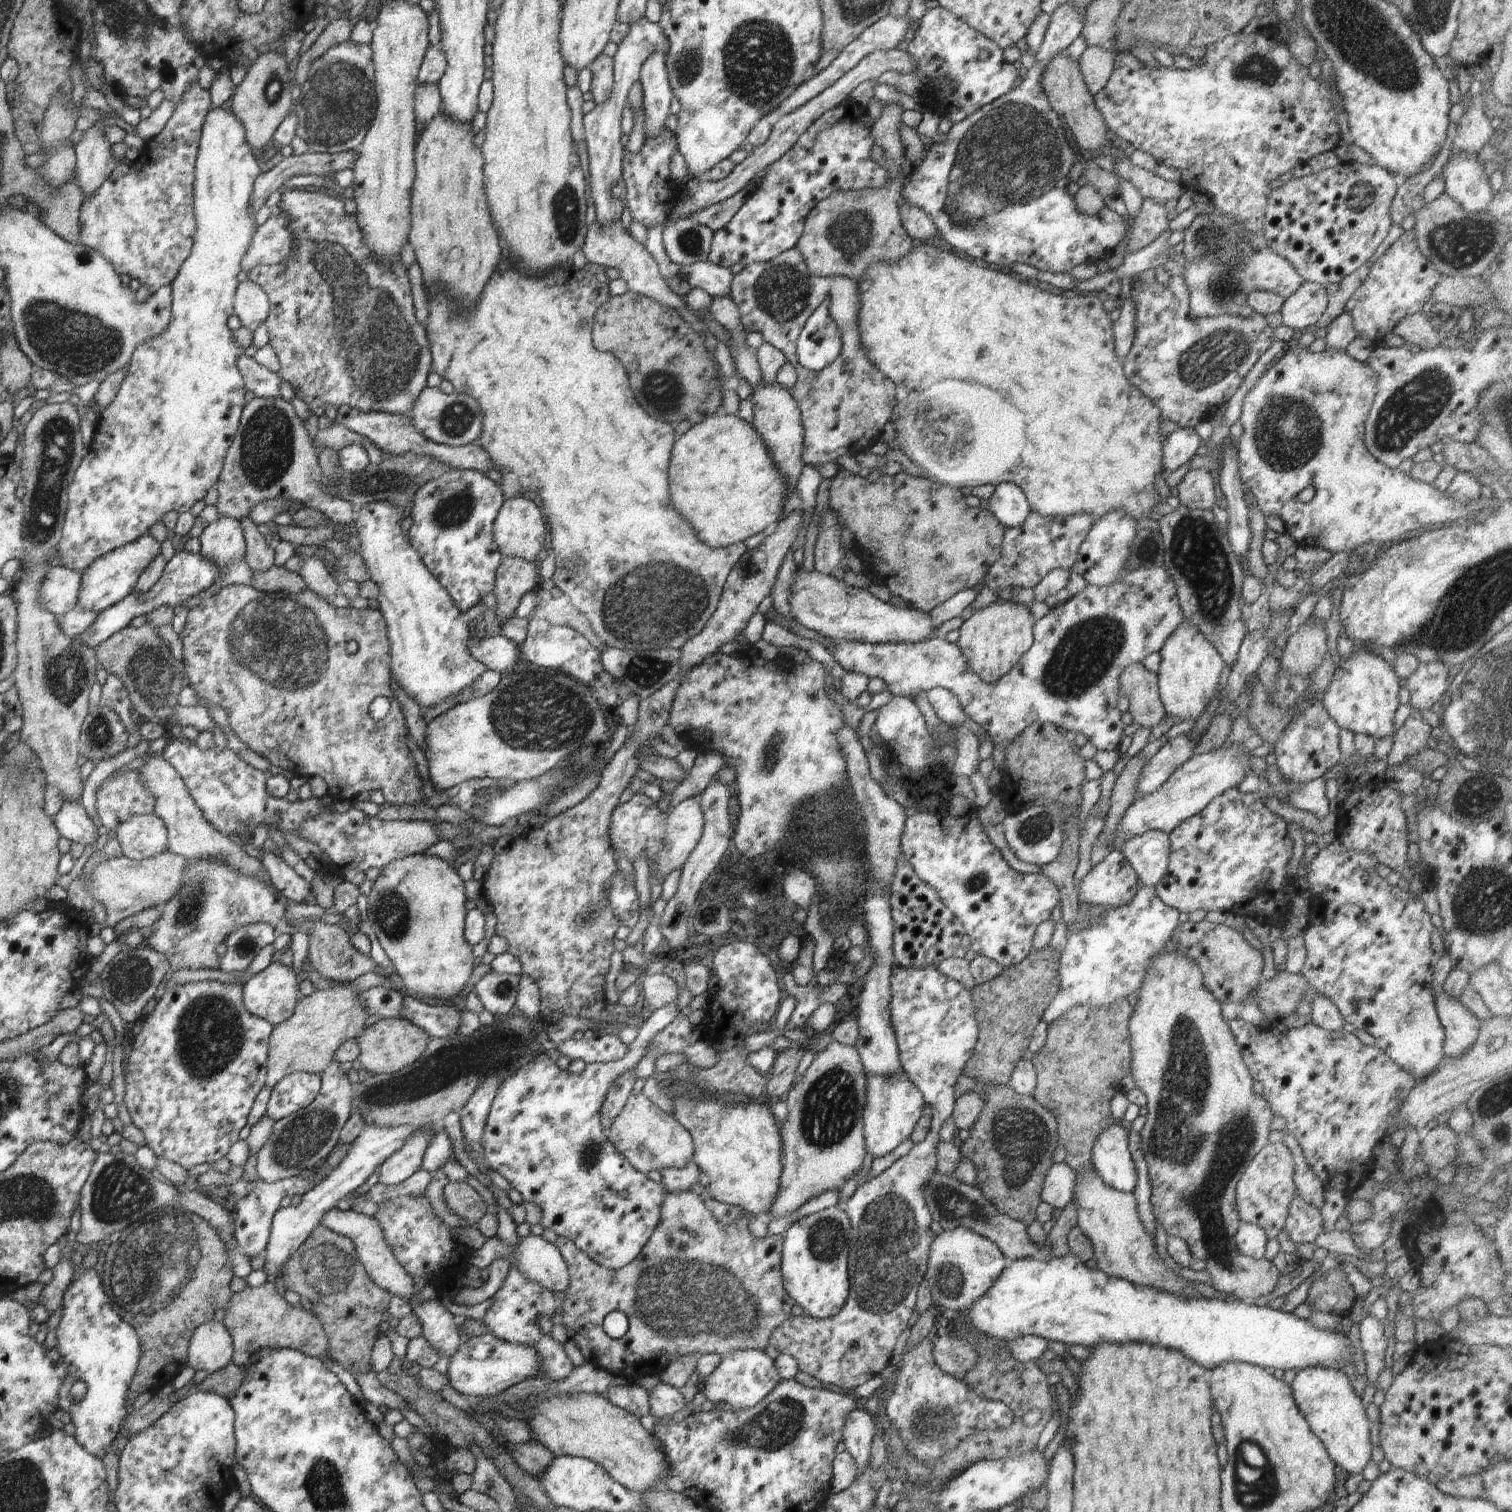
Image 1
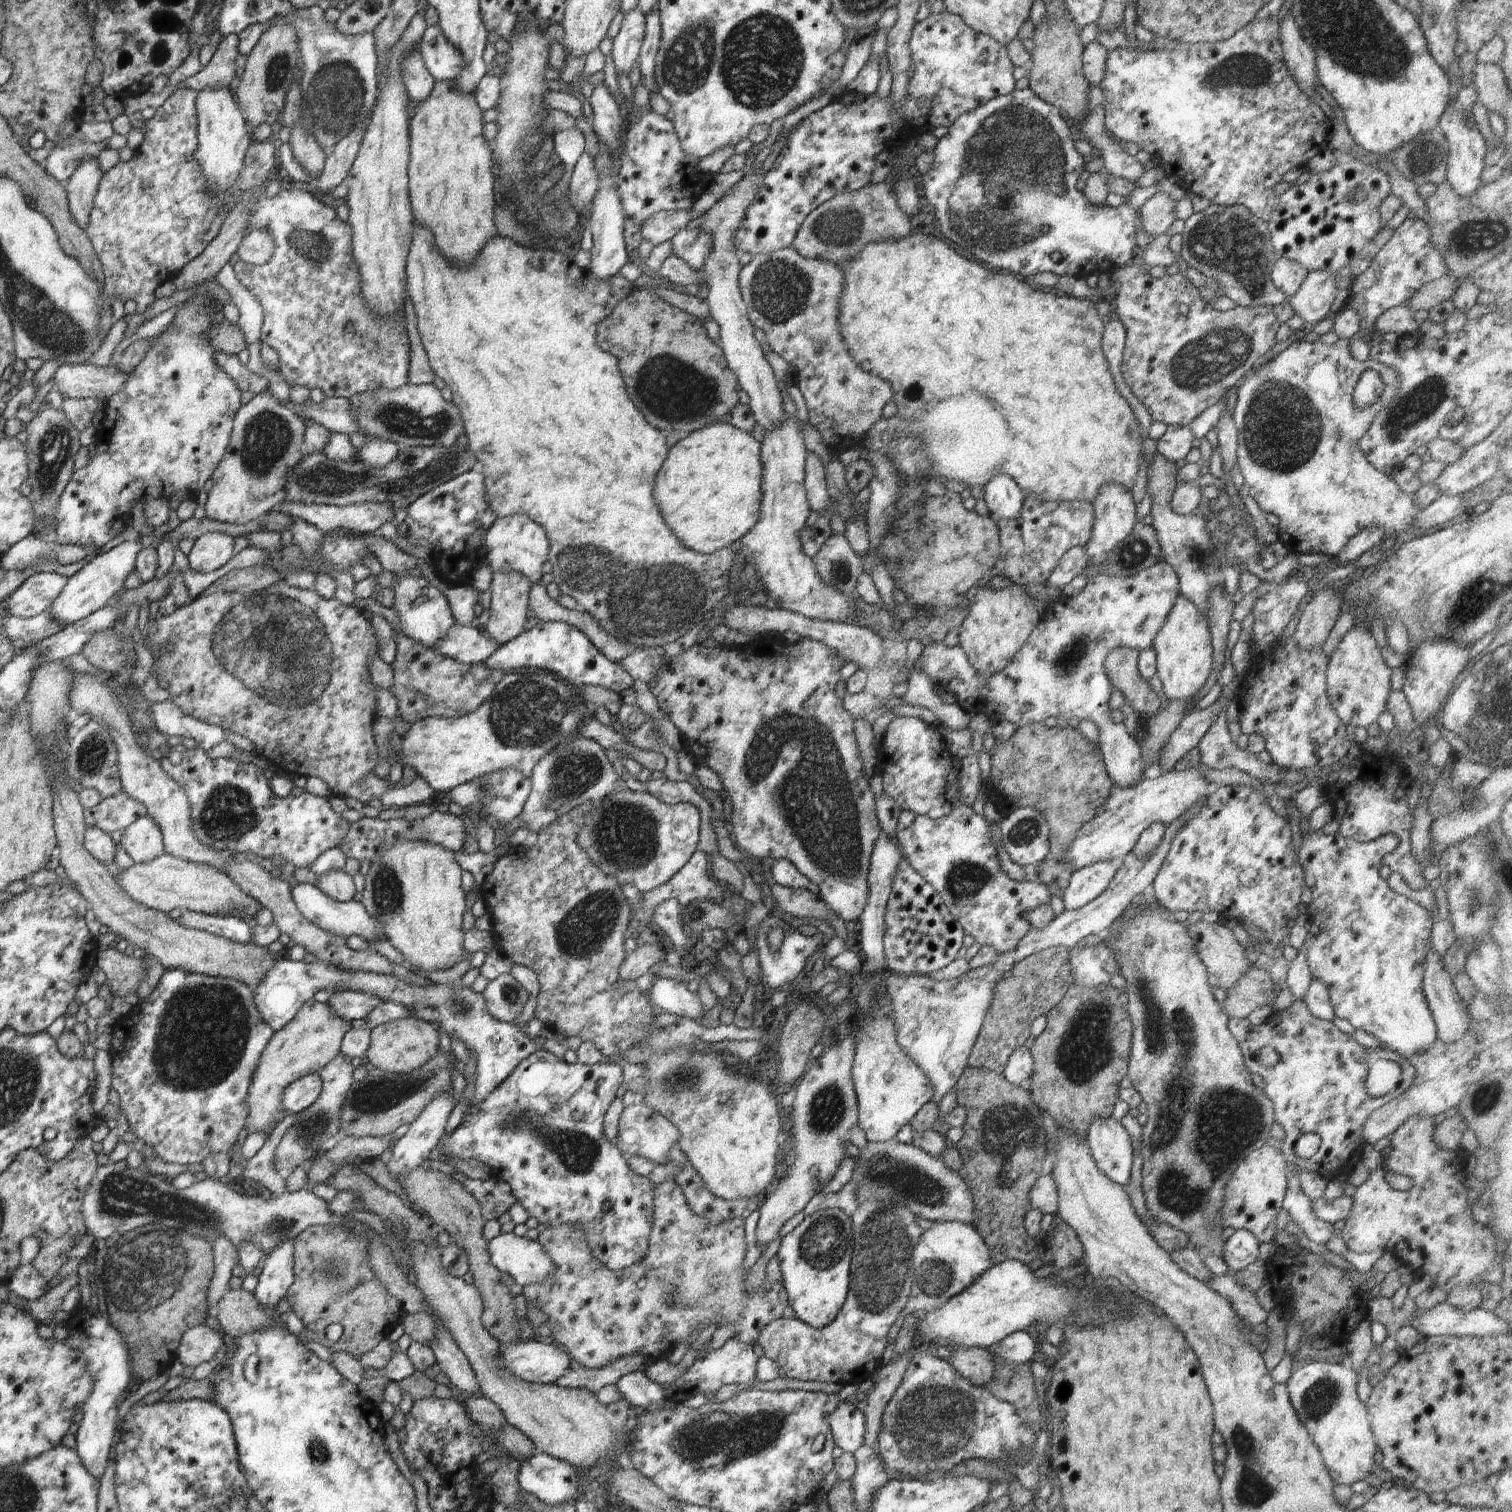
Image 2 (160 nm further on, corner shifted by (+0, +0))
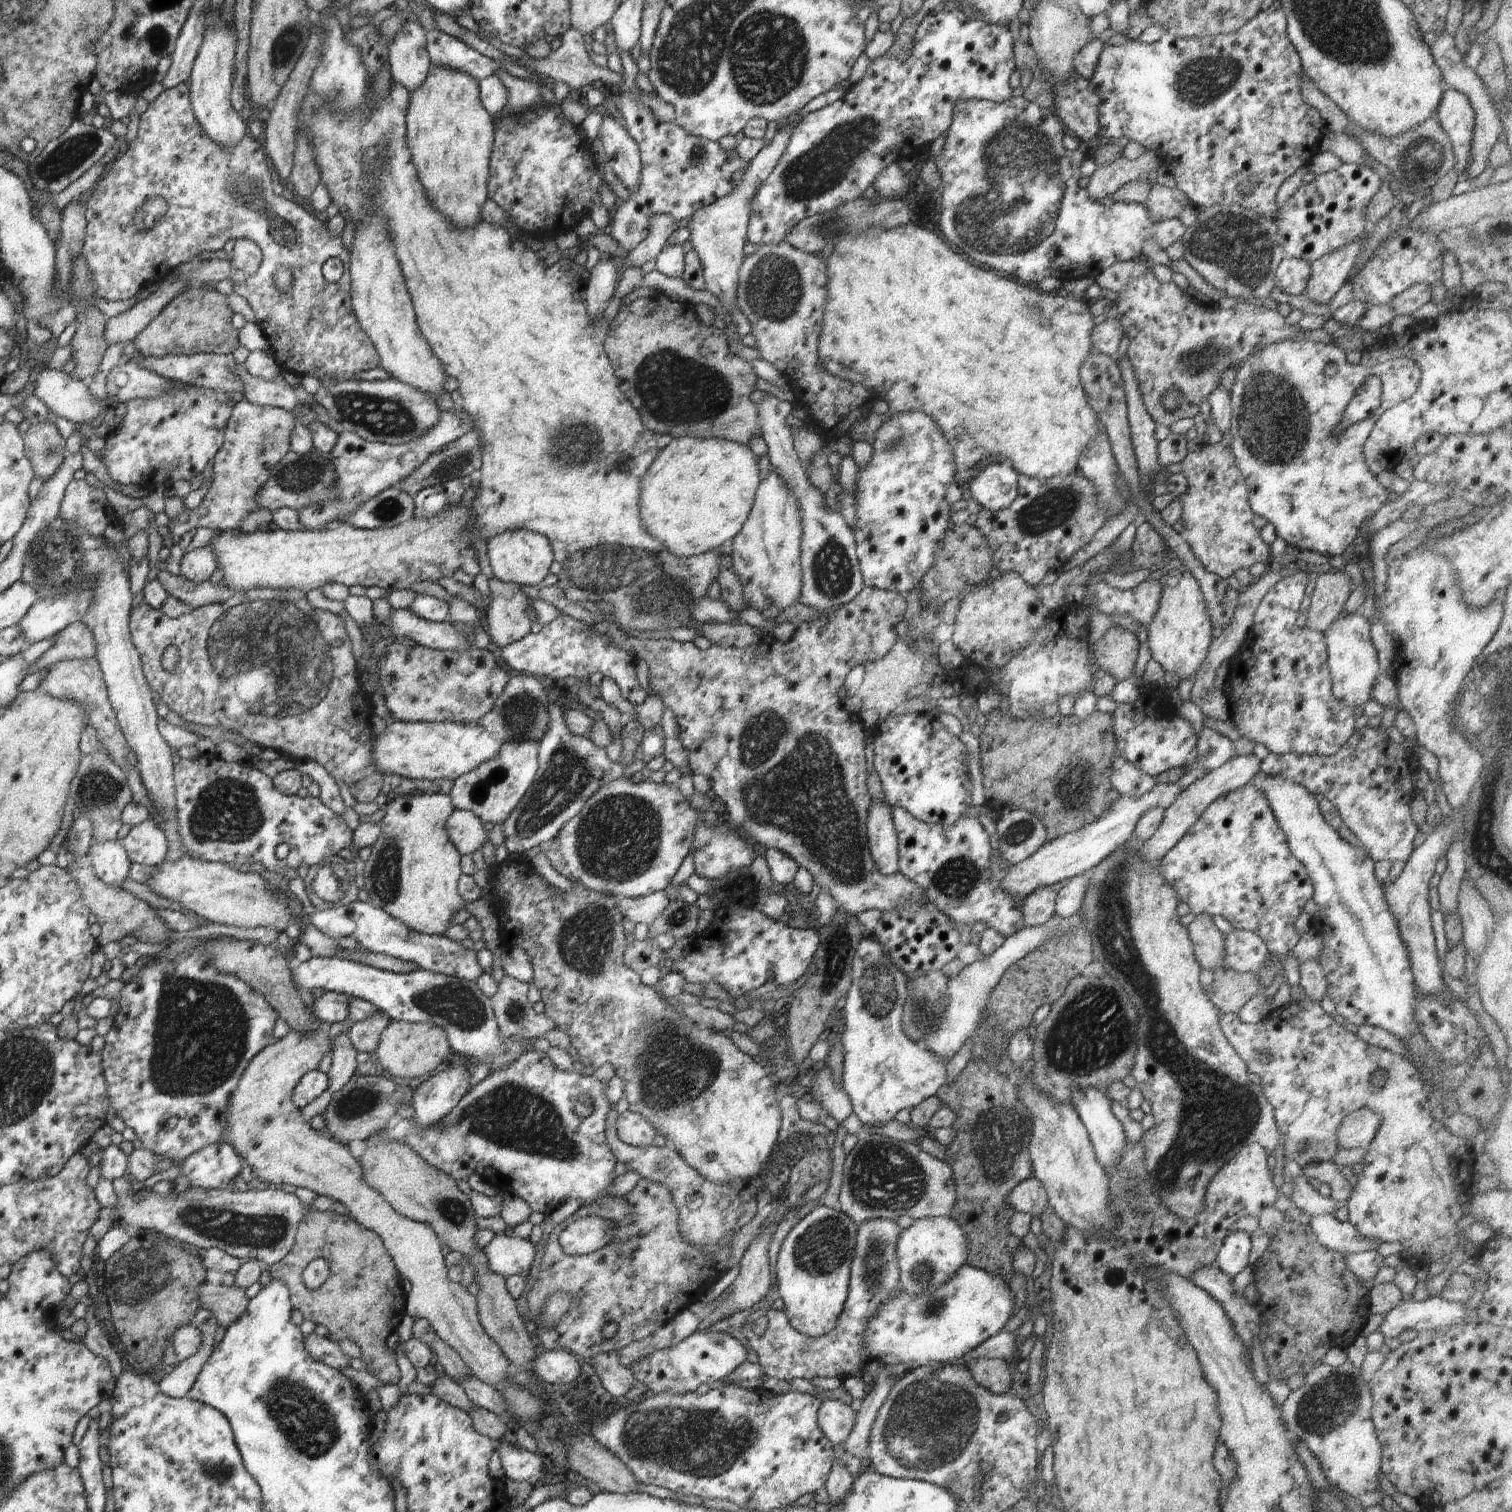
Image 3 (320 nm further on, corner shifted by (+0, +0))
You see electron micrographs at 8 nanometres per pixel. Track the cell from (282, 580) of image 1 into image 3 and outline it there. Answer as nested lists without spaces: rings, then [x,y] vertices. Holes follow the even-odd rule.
[[[159,571],[156,579],[161,582],[170,597],[180,599],[193,609],[212,605],[220,592],[226,594],[226,587],[222,582],[215,585],[210,581],[194,584],[182,575],[173,575],[168,571]]]

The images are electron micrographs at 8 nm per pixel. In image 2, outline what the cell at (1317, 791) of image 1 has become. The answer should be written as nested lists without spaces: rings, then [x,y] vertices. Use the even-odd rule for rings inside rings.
[[[1222,712],[1206,736],[1200,740],[1196,748],[1200,752],[1201,767],[1206,769],[1236,768],[1250,777],[1267,784],[1280,784],[1282,768],[1275,763],[1265,764],[1258,756],[1240,749],[1232,742],[1227,728],[1227,718]]]

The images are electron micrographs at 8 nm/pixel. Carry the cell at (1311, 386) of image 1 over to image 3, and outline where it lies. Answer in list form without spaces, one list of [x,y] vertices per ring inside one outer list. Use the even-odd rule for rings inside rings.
[[[1298,339],[1296,341],[1282,341],[1276,344],[1265,346],[1261,351],[1246,357],[1237,368],[1235,382],[1231,388],[1231,405],[1232,405],[1232,418],[1230,425],[1230,448],[1235,458],[1237,467],[1244,475],[1248,487],[1248,498],[1250,499],[1251,509],[1256,515],[1264,517],[1276,531],[1276,536],[1285,540],[1291,547],[1298,550],[1314,550],[1320,554],[1328,555],[1330,557],[1346,555],[1349,546],[1355,542],[1356,538],[1361,538],[1362,522],[1366,522],[1369,518],[1384,504],[1387,503],[1388,494],[1387,490],[1376,480],[1376,477],[1370,472],[1368,465],[1365,461],[1362,447],[1368,436],[1372,432],[1373,426],[1376,421],[1386,412],[1389,408],[1399,405],[1401,402],[1408,400],[1416,391],[1421,379],[1420,367],[1412,360],[1406,357],[1398,357],[1395,359],[1388,359],[1387,361],[1377,361],[1374,366],[1364,368],[1364,366],[1351,365],[1348,362],[1346,352],[1338,348],[1336,345],[1311,341],[1308,339]],[[1370,375],[1376,375],[1381,380],[1381,403],[1380,408],[1374,415],[1369,416],[1366,420],[1351,424],[1345,428],[1341,433],[1335,435],[1335,429],[1342,420],[1344,411],[1354,396],[1356,389],[1368,378]]]

